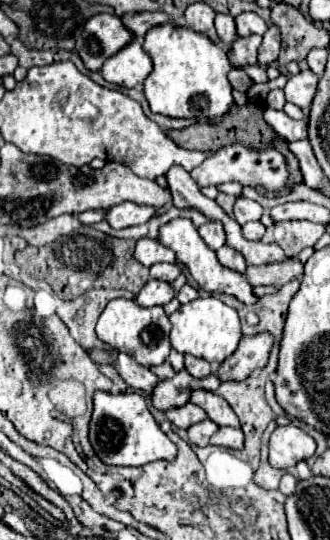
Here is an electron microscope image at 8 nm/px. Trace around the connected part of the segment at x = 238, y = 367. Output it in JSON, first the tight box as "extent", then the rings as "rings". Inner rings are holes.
{"extent":[218,332,274,380],"rings":[[[262,332],[256,336],[242,338],[238,350],[220,364],[218,376],[222,380],[244,380],[244,378],[248,378],[254,370],[260,370],[268,364],[272,344],[274,344],[274,336],[270,332]]]}

